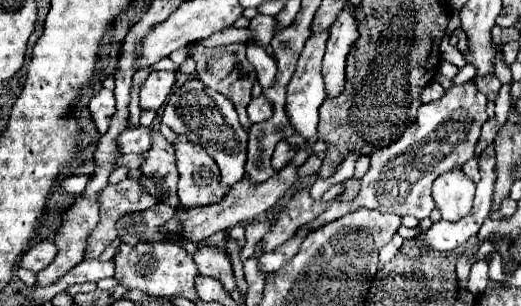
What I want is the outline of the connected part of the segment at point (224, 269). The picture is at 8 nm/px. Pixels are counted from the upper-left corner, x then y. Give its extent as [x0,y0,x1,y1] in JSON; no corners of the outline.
[192,246,236,290]

